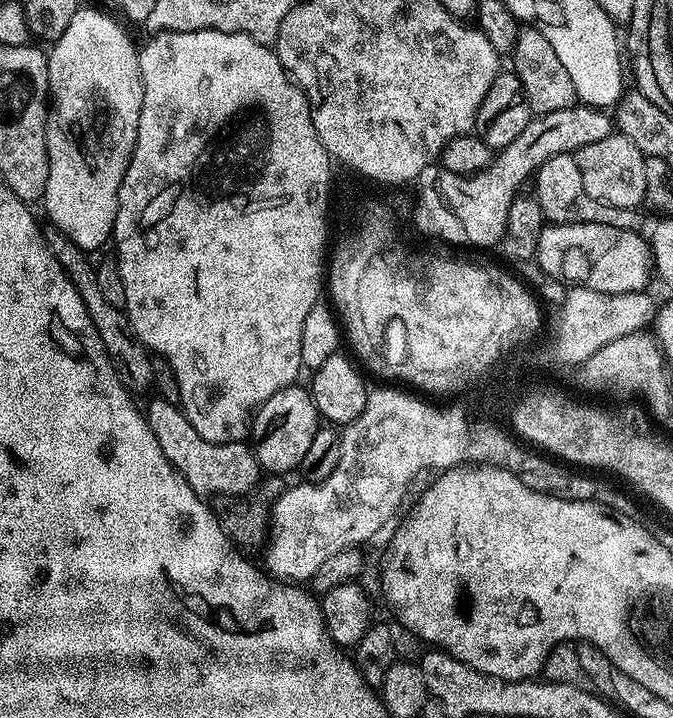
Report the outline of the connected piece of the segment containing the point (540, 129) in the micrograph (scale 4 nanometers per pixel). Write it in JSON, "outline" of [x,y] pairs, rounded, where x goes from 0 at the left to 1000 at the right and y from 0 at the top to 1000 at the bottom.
{"outline":[[[860,142],[841,153],[823,153],[810,162],[796,162],[785,171],[782,181],[758,198],[758,203],[736,213],[731,230],[704,245],[660,245],[660,267],[672,279],[672,290],[684,295],[689,318],[701,334],[713,334],[713,348],[725,348],[741,341],[749,329],[752,298],[758,294],[758,281],[767,277],[773,260],[801,237],[819,217],[837,212],[853,214],[877,198],[895,198],[895,192],[911,188],[912,167],[896,150],[877,150]]]}

